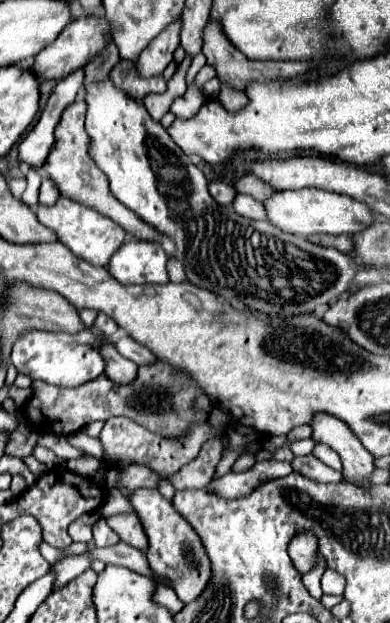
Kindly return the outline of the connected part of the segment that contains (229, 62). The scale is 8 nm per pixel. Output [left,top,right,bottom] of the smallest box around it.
[202,19,316,89]

